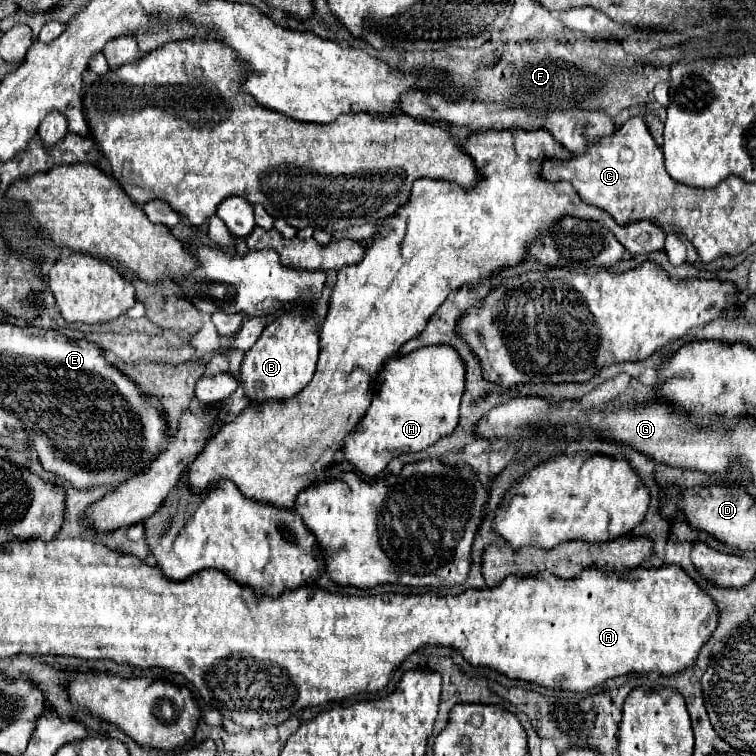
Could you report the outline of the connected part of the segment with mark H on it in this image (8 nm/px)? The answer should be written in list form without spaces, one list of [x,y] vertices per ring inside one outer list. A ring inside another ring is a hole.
[[[436,344],[418,348],[406,356],[388,358],[378,378],[380,388],[376,384],[370,408],[358,430],[344,442],[346,460],[366,476],[380,474],[392,458],[420,452],[456,428],[466,384],[466,364],[452,346]]]

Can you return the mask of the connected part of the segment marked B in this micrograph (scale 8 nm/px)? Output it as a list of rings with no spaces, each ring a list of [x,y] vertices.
[[[290,310],[290,314],[282,314],[282,318],[276,318],[270,326],[266,326],[256,344],[246,352],[240,368],[240,384],[252,404],[264,404],[270,400],[284,402],[296,396],[310,382],[316,370],[316,360],[318,360],[318,328],[312,322],[310,310]]]

